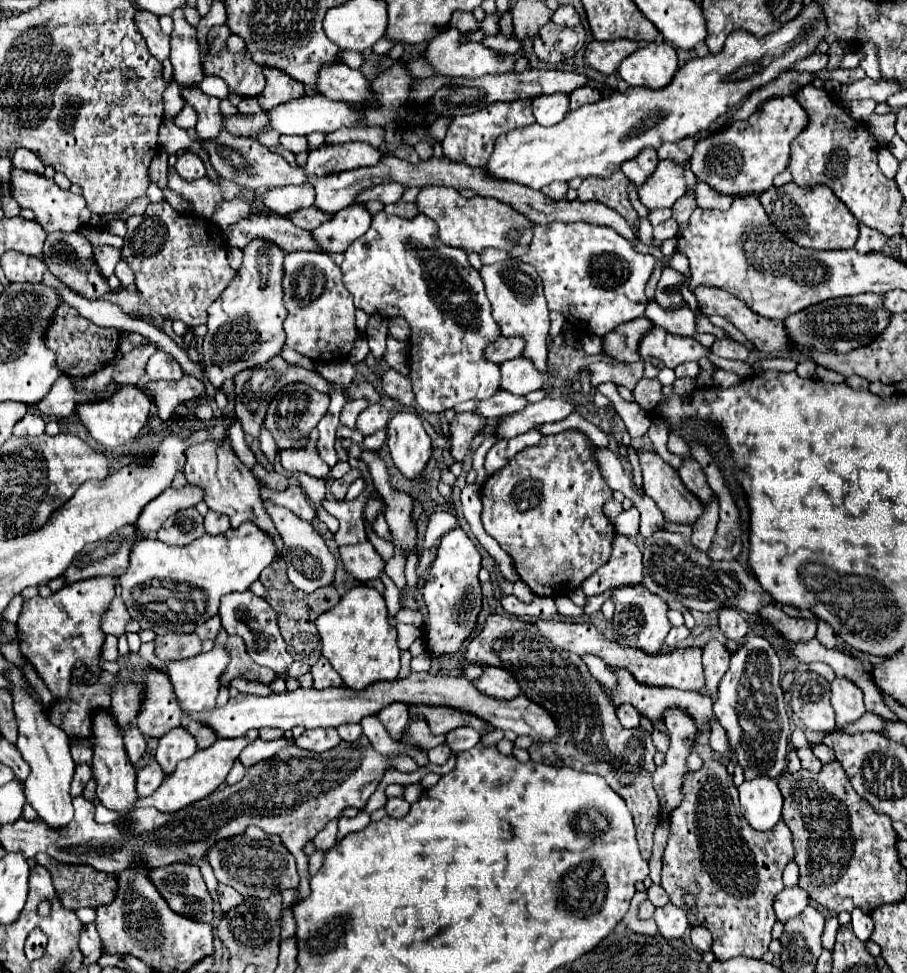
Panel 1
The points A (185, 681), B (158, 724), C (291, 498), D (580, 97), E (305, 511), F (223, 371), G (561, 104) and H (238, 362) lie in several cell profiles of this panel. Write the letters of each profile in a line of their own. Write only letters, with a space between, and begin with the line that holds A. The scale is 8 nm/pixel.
A
B
C E
D
F H
G

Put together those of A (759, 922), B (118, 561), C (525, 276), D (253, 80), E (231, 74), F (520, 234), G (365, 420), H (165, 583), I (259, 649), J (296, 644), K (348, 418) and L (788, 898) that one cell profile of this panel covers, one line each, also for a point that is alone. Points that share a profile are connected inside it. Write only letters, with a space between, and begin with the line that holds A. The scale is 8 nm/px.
A
B
C
D E
F
G
H
I
J
K
L

